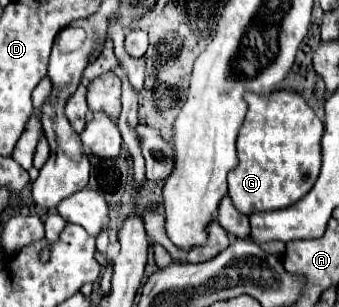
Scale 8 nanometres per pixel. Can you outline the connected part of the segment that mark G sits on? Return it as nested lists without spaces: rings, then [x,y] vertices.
[[[291,90],[263,98],[247,92],[247,116],[237,136],[239,166],[229,174],[229,196],[241,214],[283,210],[299,202],[315,184],[321,168],[323,122],[307,102]]]

